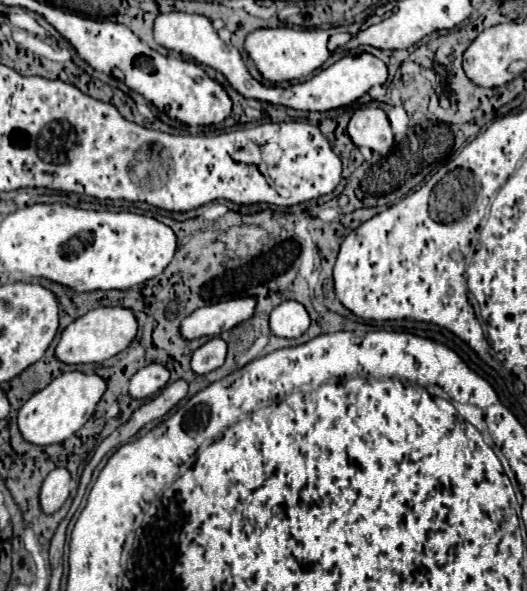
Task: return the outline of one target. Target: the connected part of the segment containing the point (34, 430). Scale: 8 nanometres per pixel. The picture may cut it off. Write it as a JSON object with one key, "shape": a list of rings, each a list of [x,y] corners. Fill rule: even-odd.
{"shape":[[[70,371],[54,381],[50,381],[42,391],[32,395],[18,411],[18,429],[20,435],[32,443],[32,445],[52,445],[66,441],[70,435],[74,435],[82,425],[88,421],[88,417],[94,413],[94,407],[98,405],[100,397],[106,391],[106,383],[96,373],[80,373]]]}

